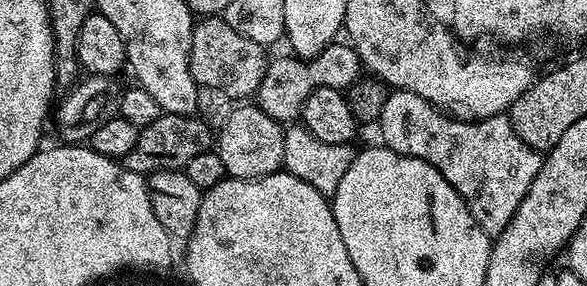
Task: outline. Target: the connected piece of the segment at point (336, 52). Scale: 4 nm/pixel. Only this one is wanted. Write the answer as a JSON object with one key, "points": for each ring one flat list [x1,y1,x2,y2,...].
{"points":[[343,41,326,45,322,52,307,60,294,55,272,58,257,94,257,104,267,115,280,123,291,123,302,114,305,99,319,86,345,91,362,74,362,61,352,46]]}

